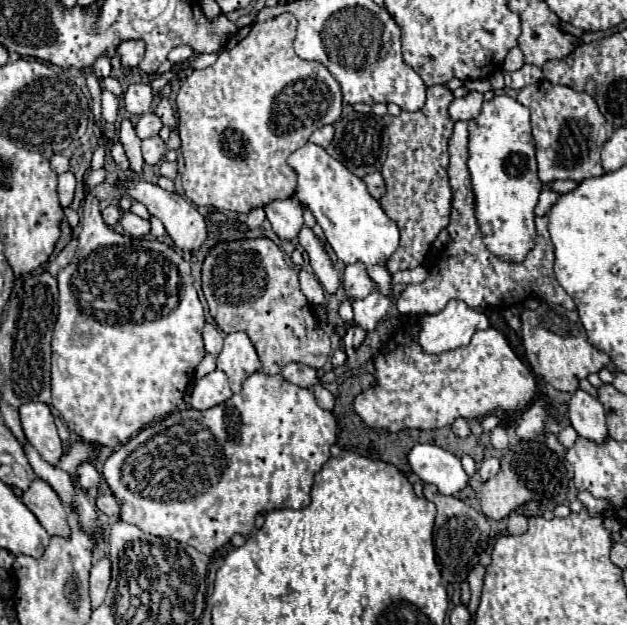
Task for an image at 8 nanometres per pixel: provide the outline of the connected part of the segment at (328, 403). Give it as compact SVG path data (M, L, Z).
M315 384L311 390L313 390L313 394L317 396L317 402L321 404L321 408L333 410L333 394L331 394L329 390L325 390L325 388L319 386L319 384Z

